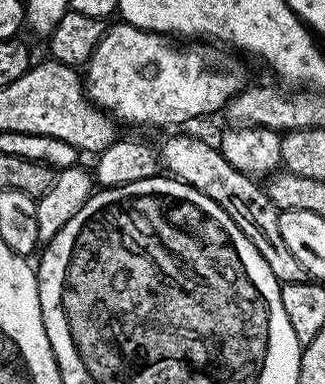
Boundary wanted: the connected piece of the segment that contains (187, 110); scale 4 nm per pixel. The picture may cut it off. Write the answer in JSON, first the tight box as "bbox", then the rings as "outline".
{"bbox":[83,21,245,127],"outline":[[[117,21],[89,54],[89,62],[83,68],[85,94],[122,124],[173,127],[216,111],[218,114],[231,97],[245,90],[245,67],[224,46],[209,41],[185,41],[182,47],[173,43],[172,38]]]}

